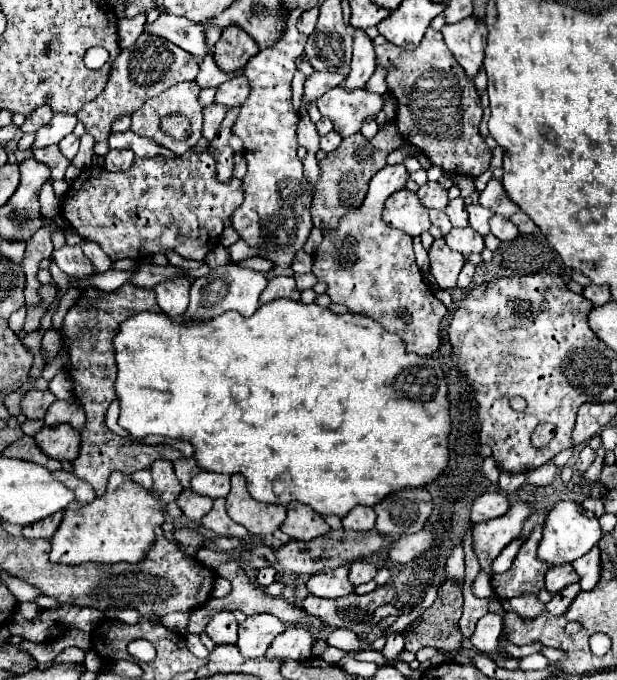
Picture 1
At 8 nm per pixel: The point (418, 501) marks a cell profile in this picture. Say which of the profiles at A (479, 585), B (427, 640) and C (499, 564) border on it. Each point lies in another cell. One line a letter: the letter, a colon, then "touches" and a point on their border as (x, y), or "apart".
A: apart
B: apart
C: apart

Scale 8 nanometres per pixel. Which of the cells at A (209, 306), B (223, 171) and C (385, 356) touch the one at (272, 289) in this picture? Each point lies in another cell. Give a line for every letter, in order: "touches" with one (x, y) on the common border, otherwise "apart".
A: touches (263, 290)
B: apart
C: touches (280, 298)

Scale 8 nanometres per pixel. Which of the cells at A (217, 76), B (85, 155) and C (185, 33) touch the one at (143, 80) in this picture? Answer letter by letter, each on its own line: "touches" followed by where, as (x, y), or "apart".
A: touches (199, 70)
B: touches (91, 135)
C: touches (173, 43)

